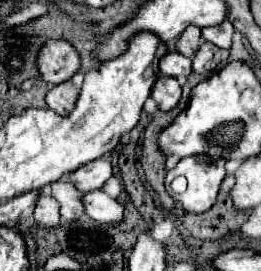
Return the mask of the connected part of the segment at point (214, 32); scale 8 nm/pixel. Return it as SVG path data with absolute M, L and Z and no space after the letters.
M223 21L223 23L213 25L213 27L205 27L205 29L201 29L201 33L203 33L205 41L211 41L211 43L215 43L221 49L229 49L231 47L233 25L229 21Z

